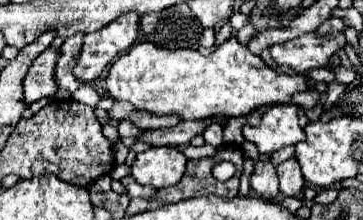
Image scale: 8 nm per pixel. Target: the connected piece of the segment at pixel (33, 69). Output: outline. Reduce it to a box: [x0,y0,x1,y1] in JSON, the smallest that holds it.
[23,47,59,105]

